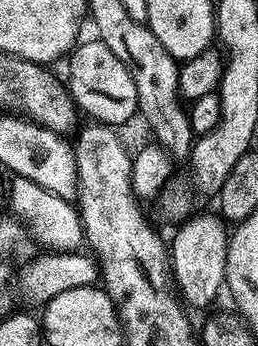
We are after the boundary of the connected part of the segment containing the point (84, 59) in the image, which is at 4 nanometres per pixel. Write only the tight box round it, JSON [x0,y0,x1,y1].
[68,39,139,127]

